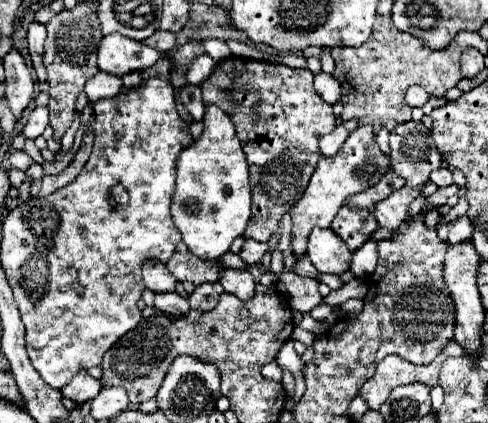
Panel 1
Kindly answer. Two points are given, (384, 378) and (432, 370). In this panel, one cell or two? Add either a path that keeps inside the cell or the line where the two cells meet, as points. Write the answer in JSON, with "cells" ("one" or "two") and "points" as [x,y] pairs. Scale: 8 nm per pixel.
{"cells":"one","points":[[392,371]]}

